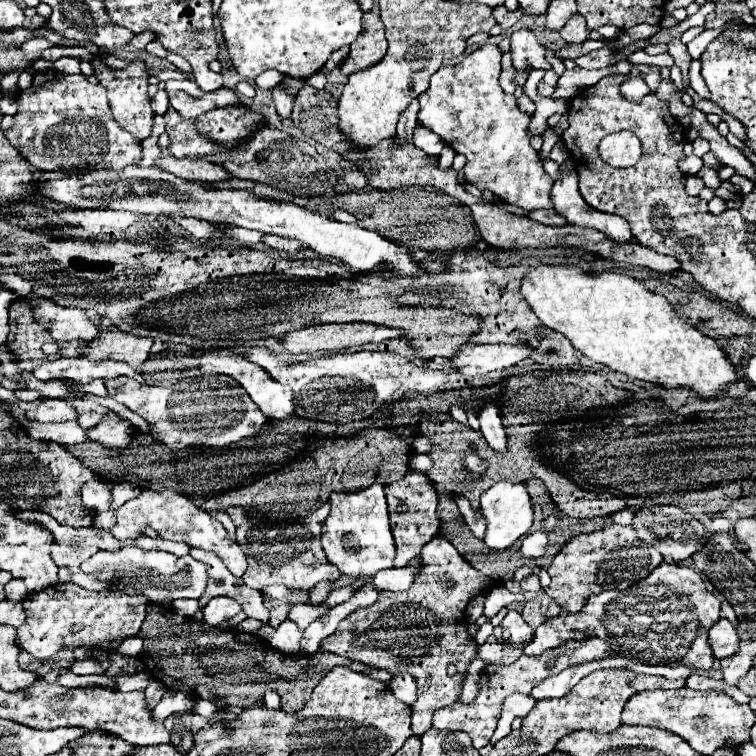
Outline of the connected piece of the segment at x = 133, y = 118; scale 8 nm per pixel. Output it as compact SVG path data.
M93 56L93 68L97 72L97 80L107 88L107 96L109 96L109 106L111 106L111 114L113 118L121 124L121 128L125 128L127 132L131 132L135 138L145 140L151 136L151 128L153 128L153 110L147 98L147 66L141 60L131 62L127 68L111 72L105 62L99 56Z

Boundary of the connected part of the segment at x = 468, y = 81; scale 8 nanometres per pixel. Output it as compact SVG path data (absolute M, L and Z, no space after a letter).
M485 44L465 56L455 66L441 66L431 76L431 86L425 94L421 94L421 112L419 122L427 126L431 132L441 136L455 152L467 158L463 168L465 180L475 184L479 190L491 190L503 202L517 204L525 210L539 210L539 208L553 208L551 202L551 188L553 178L543 170L543 162L539 154L529 144L529 116L517 108L517 100L511 94L505 94L499 86L501 74L501 50L495 44Z

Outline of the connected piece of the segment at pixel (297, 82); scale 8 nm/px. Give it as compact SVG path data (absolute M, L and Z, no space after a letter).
M285 76L285 78L281 80L281 86L283 86L291 96L297 96L297 92L301 90L303 84L305 84L305 80L301 80L301 78L289 78L289 76Z

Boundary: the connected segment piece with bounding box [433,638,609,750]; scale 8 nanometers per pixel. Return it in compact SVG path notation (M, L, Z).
M585 638L585 640L569 640L559 648L547 650L541 656L521 656L517 662L509 664L509 666L493 666L489 664L483 670L481 676L481 690L479 696L473 704L465 706L465 704L451 704L449 708L441 708L433 714L433 728L437 730L461 730L467 732L471 736L471 742L477 750L481 750L485 744L489 744L495 728L497 728L497 720L501 714L501 704L503 700L513 694L513 692L525 692L529 694L541 680L545 680L547 676L559 674L561 670L581 664L581 662L589 662L589 660L599 660L605 658L609 654L609 644L601 638Z

